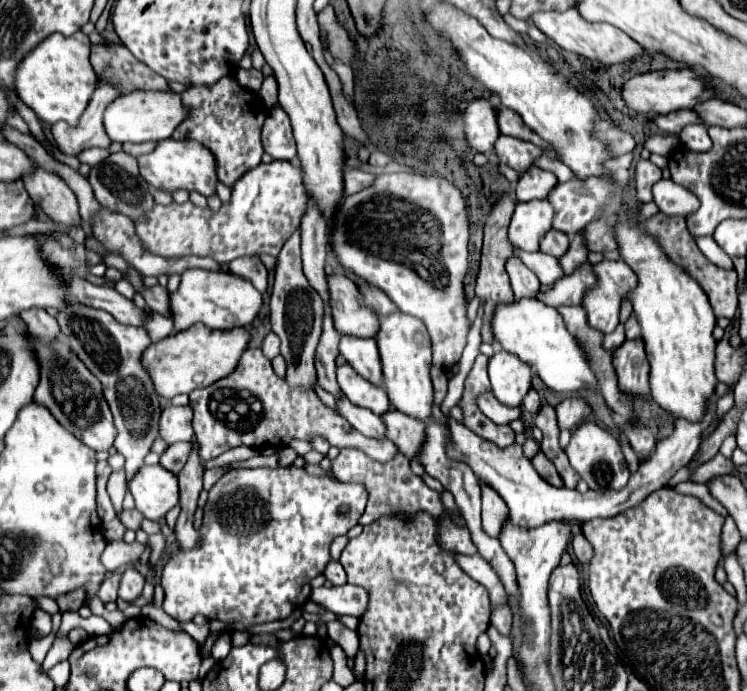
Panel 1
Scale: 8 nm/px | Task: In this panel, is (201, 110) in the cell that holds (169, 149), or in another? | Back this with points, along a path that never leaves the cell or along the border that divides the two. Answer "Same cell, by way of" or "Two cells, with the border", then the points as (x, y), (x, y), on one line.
Two cells, with the border (172, 138), (176, 140), (198, 141), (207, 147), (215, 156), (216, 174), (219, 181)

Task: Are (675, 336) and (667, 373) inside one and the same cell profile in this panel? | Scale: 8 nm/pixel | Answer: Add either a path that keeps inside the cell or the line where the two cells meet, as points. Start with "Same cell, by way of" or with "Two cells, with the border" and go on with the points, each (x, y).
Same cell, by way of (669, 349)

